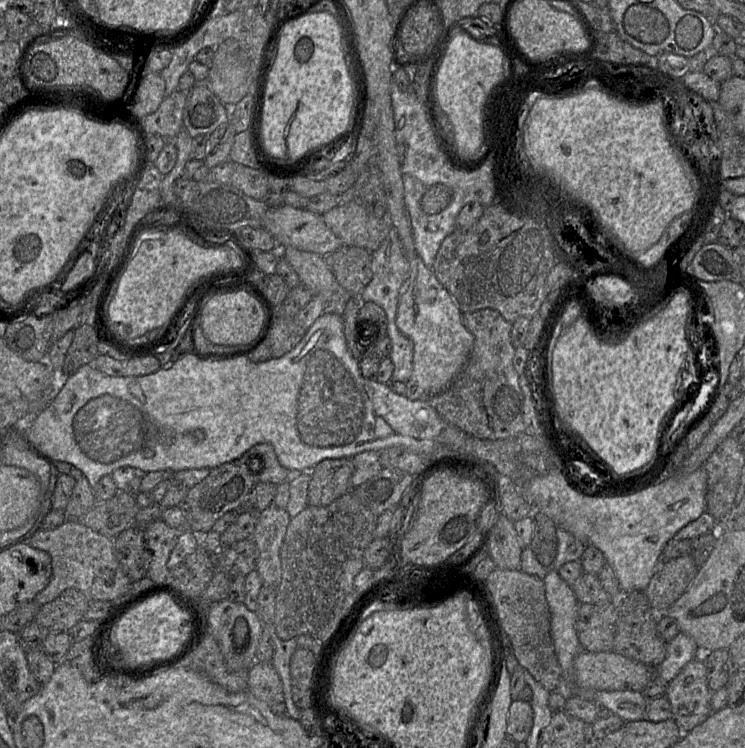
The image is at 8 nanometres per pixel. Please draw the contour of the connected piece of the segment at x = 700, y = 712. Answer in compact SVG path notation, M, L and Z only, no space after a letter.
M703 654L687 663L677 676L668 683L666 695L672 709L672 718L681 728L681 731L689 732L694 727L706 720L712 713L712 691L708 686L707 668L703 661Z

